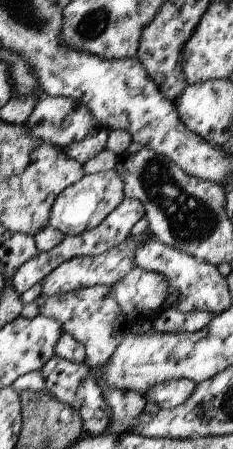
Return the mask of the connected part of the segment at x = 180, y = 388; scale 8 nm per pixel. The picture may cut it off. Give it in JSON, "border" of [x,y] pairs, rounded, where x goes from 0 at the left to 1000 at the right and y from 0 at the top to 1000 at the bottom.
{"border":[[[768,844],[678,853],[618,875],[627,893],[674,898],[691,909],[785,902],[837,871],[845,853],[811,844]]]}

